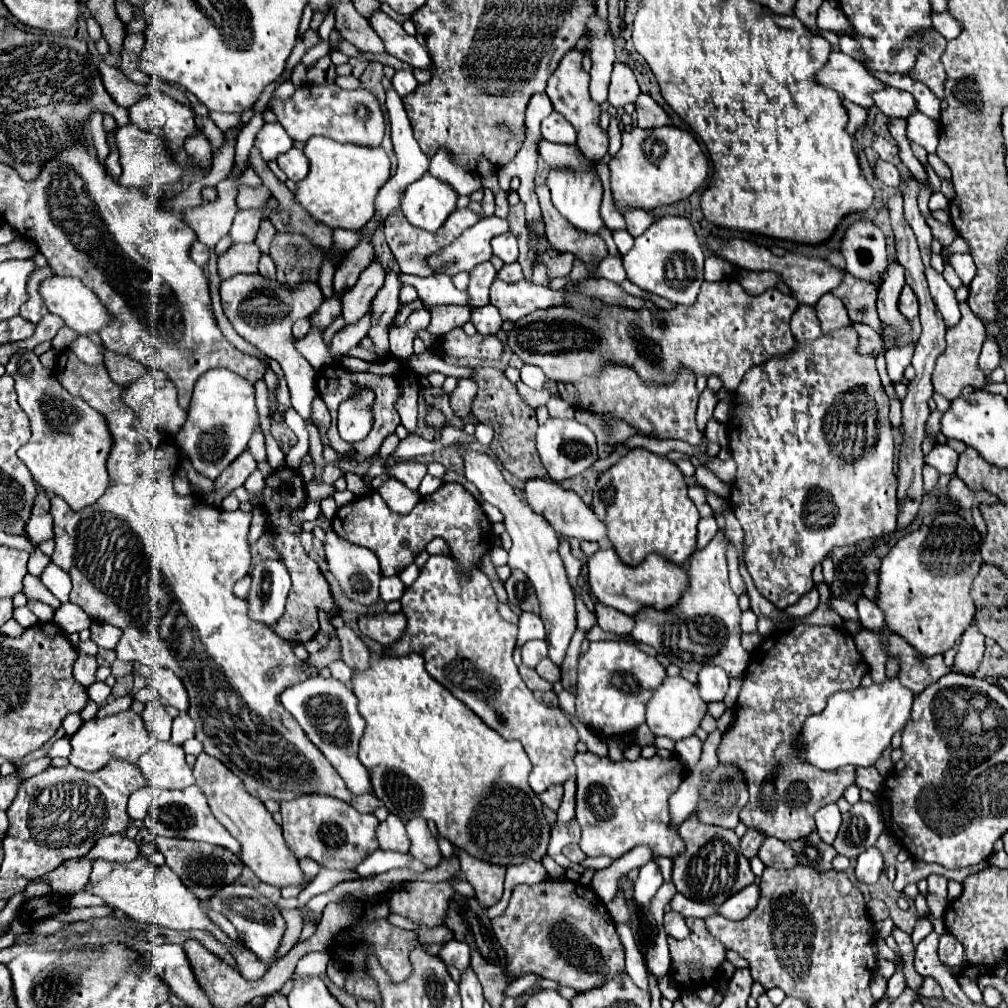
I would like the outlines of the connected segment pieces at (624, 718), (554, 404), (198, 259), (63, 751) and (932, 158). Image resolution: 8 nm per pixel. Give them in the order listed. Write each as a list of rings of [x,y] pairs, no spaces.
[[[593,641],[577,665],[575,715],[599,737],[615,737],[635,731],[645,723],[645,707],[667,677],[667,669],[627,641]]]
[[[561,397],[549,399],[547,409],[549,409],[549,415],[551,417],[573,417],[575,415],[575,409],[571,405],[567,405]]]
[[[193,243],[193,247],[191,247],[191,257],[193,257],[193,261],[195,263],[199,263],[199,267],[205,267],[207,263],[209,263],[209,257],[211,257],[211,249],[207,247],[207,245],[203,245],[203,243]]]
[[[61,737],[53,743],[53,747],[47,753],[49,757],[69,757],[71,755],[71,739],[69,737]]]
[[[933,153],[933,155],[929,155],[929,165],[933,167],[933,171],[937,173],[937,175],[941,175],[943,179],[949,179],[951,177],[951,171],[949,171],[949,167]]]

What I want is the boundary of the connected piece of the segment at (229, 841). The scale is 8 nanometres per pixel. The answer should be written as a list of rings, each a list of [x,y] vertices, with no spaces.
[[[191,785],[183,791],[161,791],[159,799],[153,803],[153,807],[149,809],[149,813],[145,817],[145,827],[151,831],[151,835],[203,841],[203,843],[225,847],[235,855],[241,855],[239,841],[235,841],[233,835],[215,819],[215,815],[209,809],[207,797],[203,795],[203,791],[197,785]]]

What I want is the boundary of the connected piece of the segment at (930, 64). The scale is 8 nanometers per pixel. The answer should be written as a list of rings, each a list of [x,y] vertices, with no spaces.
[[[931,31],[931,39],[923,45],[923,51],[919,53],[919,59],[911,71],[911,77],[925,83],[939,99],[943,99],[943,79],[945,71],[943,65],[939,63],[941,53],[945,51],[945,37],[939,35],[937,31]]]

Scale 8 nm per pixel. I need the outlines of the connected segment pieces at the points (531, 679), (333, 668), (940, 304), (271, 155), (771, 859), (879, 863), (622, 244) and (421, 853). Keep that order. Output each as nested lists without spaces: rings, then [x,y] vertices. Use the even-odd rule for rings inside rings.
[[[524,664],[519,667],[519,673],[525,684],[530,690],[540,690],[543,692],[553,691],[552,684],[541,679],[535,669],[529,668]]]
[[[333,661],[327,667],[329,667],[329,671],[331,671],[331,675],[335,679],[339,679],[345,685],[349,685],[349,681],[351,681],[351,667],[347,667],[343,661]]]
[[[933,267],[925,269],[925,277],[929,281],[929,291],[931,297],[937,305],[937,309],[943,315],[943,321],[947,323],[947,327],[953,327],[955,323],[959,323],[959,301],[955,299],[955,291],[951,289],[951,285],[945,281],[943,273],[935,271]]]
[[[265,123],[255,137],[255,147],[261,151],[261,157],[265,161],[273,161],[277,155],[293,147],[293,139],[287,135],[281,123]]]
[[[765,837],[763,845],[759,849],[759,859],[763,861],[763,865],[775,867],[775,869],[789,869],[789,867],[797,865],[795,851],[791,851],[791,847],[787,847],[787,843],[783,843],[775,837]]]
[[[869,847],[857,857],[855,873],[863,883],[875,883],[883,871],[883,853],[877,847]]]
[[[615,229],[613,231],[613,239],[615,239],[615,245],[617,245],[621,255],[625,255],[633,247],[633,237],[625,229]]]
[[[421,817],[411,819],[411,821],[407,821],[405,829],[407,829],[409,841],[411,841],[409,853],[415,859],[419,859],[421,863],[425,863],[427,869],[437,867],[437,863],[441,861],[441,851],[437,847],[437,839],[427,829],[427,821],[421,819]]]

